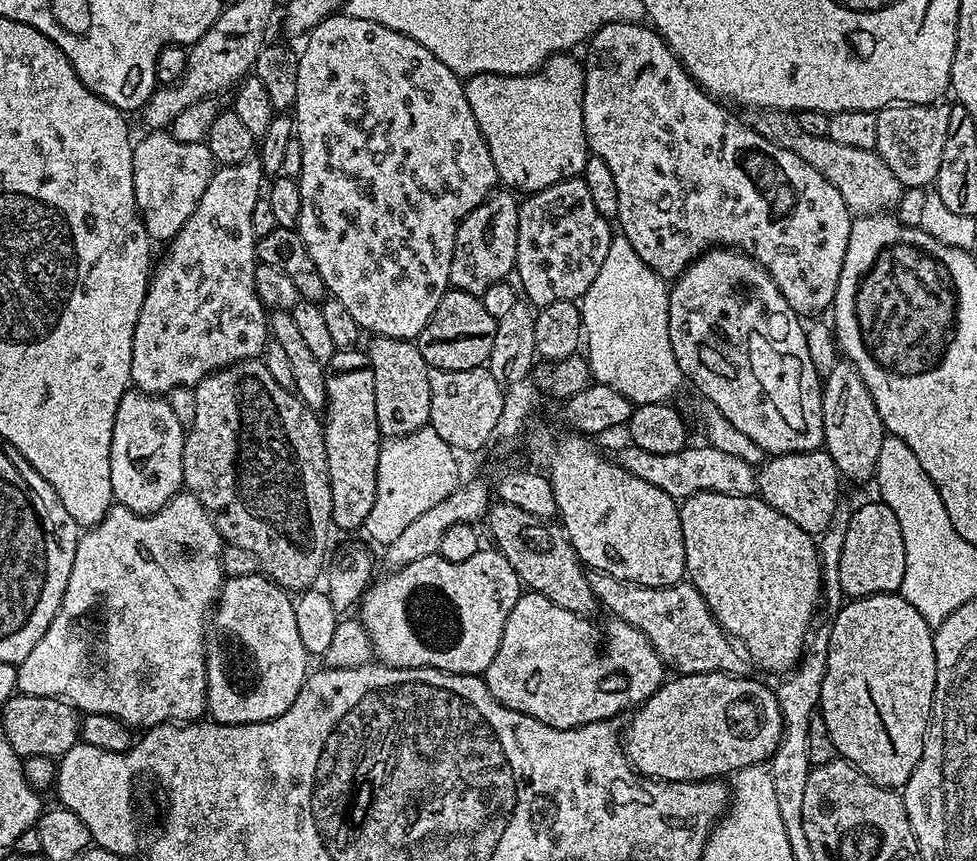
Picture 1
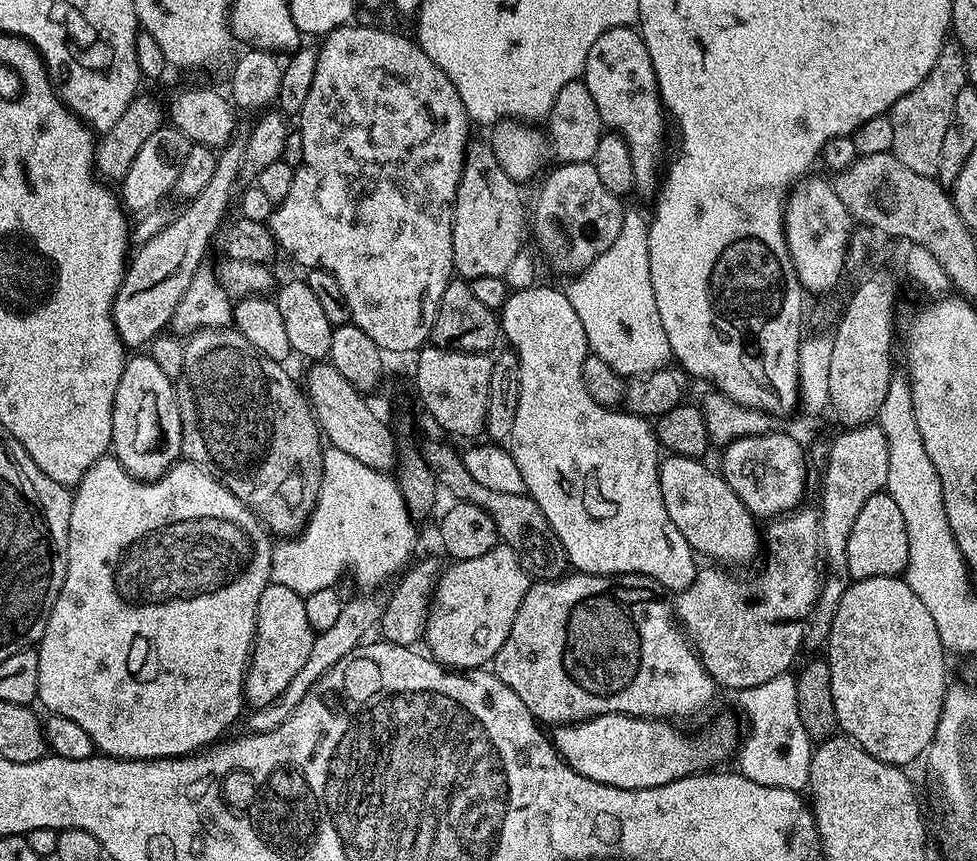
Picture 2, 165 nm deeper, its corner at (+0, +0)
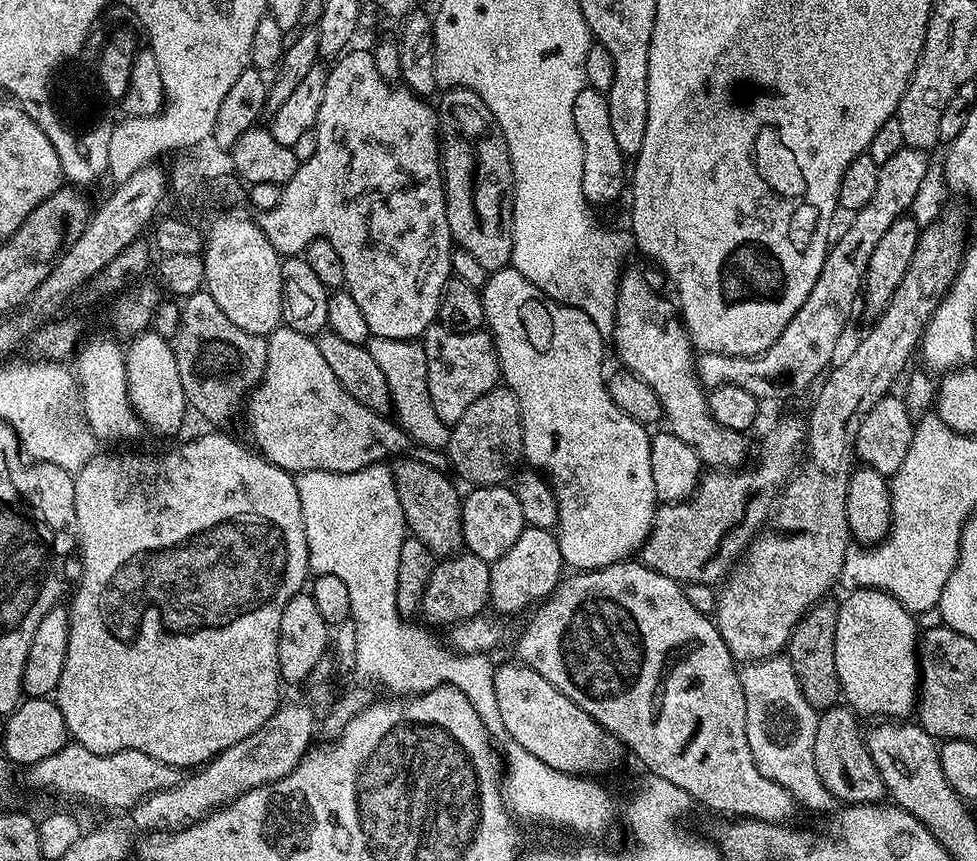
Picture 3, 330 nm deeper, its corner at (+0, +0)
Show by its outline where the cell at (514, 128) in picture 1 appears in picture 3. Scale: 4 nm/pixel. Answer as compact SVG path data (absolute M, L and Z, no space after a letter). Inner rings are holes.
M586 86L582 94L574 102L574 126L578 126L578 134L582 138L584 147L584 173L582 174L582 190L587 201L592 200L600 204L612 204L620 195L626 192L626 172L624 176L624 164L626 158L618 150L618 142L614 142L614 130L610 126L610 106L608 97L597 88Z

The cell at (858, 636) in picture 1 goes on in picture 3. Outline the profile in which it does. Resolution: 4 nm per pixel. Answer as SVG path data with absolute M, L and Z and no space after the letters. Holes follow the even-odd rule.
M858 588L839 601L840 609L834 630L834 663L838 666L840 690L847 707L864 716L876 718L908 718L917 711L920 691L917 617L907 612L889 592L877 588Z

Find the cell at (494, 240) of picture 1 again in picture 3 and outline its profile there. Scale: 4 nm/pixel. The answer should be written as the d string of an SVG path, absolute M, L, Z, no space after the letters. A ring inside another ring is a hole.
M452 86L445 92L448 93L438 103L438 115L444 197L452 238L459 247L474 254L477 262L482 262L482 266L486 266L491 274L512 263L512 163L506 138L494 114L490 114L486 102L482 102L474 90Z

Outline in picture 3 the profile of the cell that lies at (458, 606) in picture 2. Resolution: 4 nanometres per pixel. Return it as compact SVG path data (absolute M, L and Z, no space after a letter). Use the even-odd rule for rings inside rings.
M531 526L524 527L518 542L514 542L514 546L510 546L502 558L491 561L490 565L489 601L491 611L496 614L520 612L528 607L531 609L537 602L547 600L561 582L560 571L566 568L555 535L547 528Z

